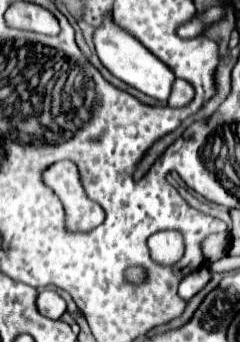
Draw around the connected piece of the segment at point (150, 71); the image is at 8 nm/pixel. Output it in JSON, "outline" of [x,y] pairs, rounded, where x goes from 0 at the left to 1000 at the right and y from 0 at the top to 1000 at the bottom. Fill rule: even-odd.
{"outline":[[[442,53],[433,70],[400,88],[392,99],[392,135],[400,135],[400,158],[417,170],[417,181],[508,240],[542,246],[550,257],[600,269],[608,281],[658,292],[667,304],[700,298],[700,275],[717,269],[717,246],[733,234],[725,211],[667,181],[633,152],[617,152],[567,111],[550,111],[533,94],[500,88],[467,53]]]}

